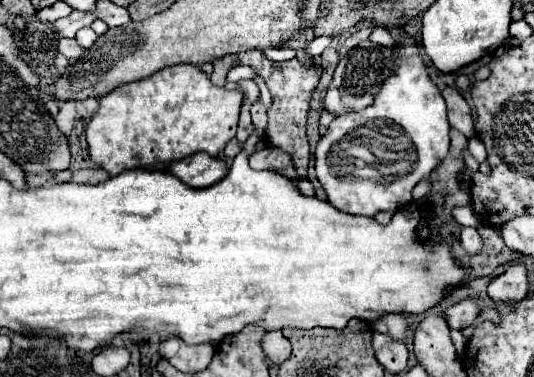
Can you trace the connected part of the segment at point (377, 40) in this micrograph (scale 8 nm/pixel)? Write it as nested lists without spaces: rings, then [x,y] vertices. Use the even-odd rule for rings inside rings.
[[[376,26],[374,30],[372,30],[372,34],[370,34],[370,40],[374,42],[374,44],[380,44],[380,46],[388,46],[388,48],[392,48],[394,44],[396,44],[396,40],[388,34],[388,30],[384,30],[384,28],[380,28],[380,26]]]

